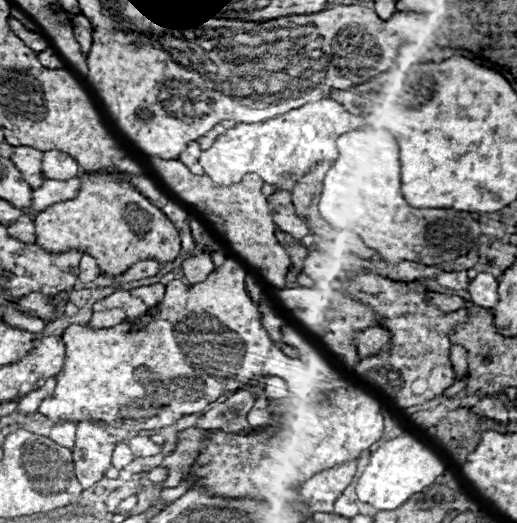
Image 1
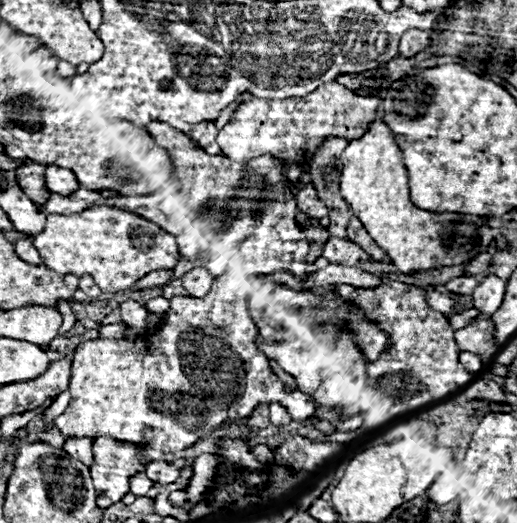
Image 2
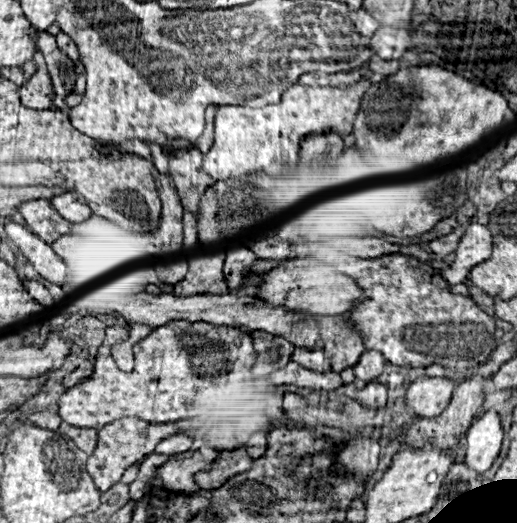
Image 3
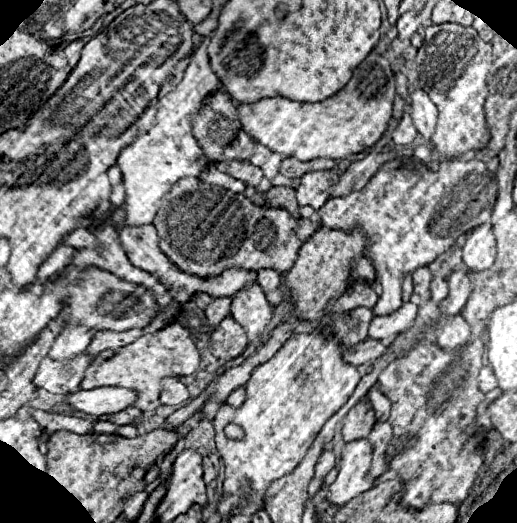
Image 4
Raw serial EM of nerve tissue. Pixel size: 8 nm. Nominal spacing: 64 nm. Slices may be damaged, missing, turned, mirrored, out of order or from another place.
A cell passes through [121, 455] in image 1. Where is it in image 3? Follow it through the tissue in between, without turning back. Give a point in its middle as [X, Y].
[152, 463]

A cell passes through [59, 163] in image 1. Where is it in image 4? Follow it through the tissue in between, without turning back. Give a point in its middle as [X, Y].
[74, 340]

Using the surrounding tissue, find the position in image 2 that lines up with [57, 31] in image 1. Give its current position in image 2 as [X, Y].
[67, 10]

